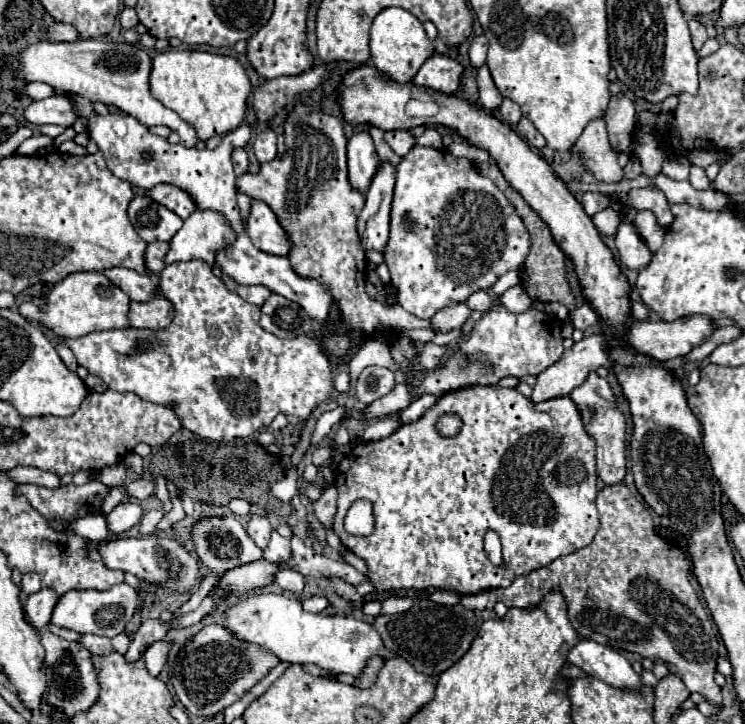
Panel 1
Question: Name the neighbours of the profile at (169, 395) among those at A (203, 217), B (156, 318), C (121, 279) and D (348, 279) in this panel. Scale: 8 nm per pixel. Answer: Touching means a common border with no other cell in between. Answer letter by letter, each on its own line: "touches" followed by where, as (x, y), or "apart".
A: touches (190, 260)
B: touches (167, 325)
C: touches (159, 283)
D: touches (323, 349)

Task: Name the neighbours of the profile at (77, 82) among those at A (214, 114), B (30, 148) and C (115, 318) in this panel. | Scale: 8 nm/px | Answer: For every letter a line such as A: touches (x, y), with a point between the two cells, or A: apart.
A: touches (165, 105)
B: apart
C: apart

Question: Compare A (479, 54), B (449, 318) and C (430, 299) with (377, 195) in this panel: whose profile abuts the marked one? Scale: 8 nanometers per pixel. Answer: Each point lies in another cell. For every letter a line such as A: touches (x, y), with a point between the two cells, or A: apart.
A: apart
B: apart
C: touches (390, 210)

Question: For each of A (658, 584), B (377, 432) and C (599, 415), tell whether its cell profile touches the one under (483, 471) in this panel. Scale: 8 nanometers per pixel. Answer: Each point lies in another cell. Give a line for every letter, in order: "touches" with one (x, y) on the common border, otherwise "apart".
A: touches (552, 560)
B: touches (383, 437)
C: touches (587, 434)

